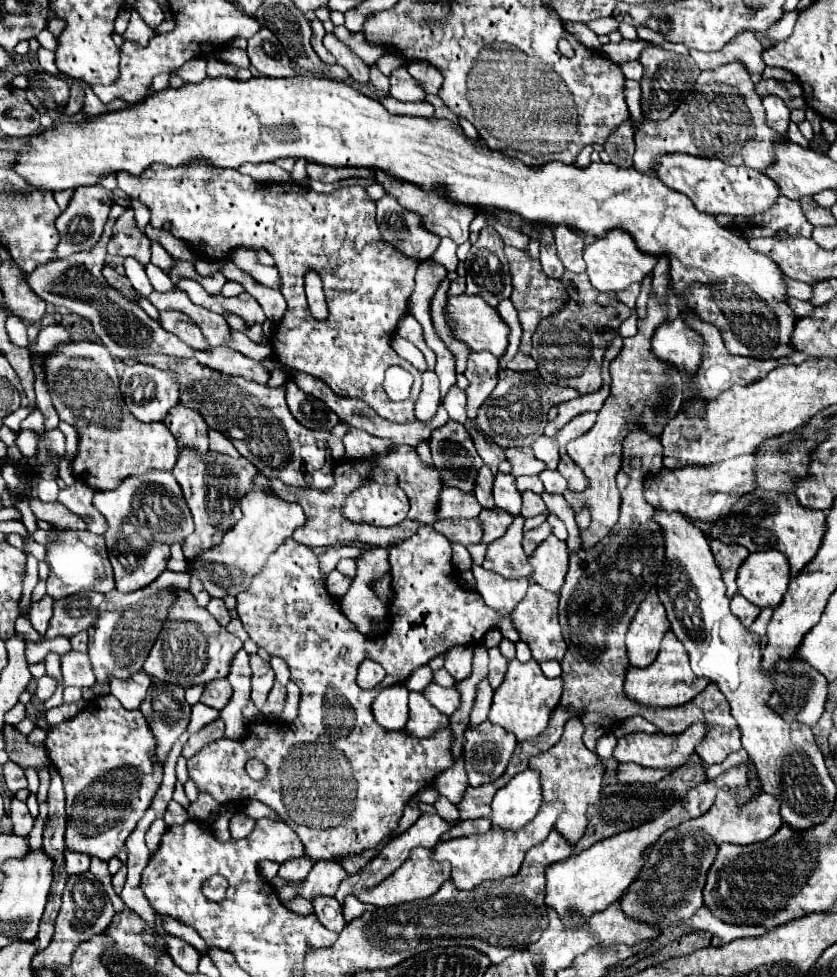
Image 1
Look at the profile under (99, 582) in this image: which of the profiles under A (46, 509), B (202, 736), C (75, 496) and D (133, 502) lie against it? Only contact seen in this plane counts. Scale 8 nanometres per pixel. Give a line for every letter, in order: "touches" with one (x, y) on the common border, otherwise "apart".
A: touches (72, 529)
B: apart
C: touches (94, 532)
D: touches (107, 551)

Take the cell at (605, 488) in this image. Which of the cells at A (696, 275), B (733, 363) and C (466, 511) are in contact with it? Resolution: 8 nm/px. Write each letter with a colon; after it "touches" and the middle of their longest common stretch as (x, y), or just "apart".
A: touches (680, 298)
B: touches (682, 388)
C: apart

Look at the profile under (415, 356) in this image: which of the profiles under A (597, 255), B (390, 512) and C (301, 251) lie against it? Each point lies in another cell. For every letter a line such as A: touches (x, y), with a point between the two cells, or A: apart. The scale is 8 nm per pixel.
A: apart
B: apart
C: touches (401, 356)

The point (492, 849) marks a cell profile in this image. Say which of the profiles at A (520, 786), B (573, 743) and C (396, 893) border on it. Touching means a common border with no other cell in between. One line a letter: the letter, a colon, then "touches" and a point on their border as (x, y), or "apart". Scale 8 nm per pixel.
A: touches (522, 826)
B: touches (561, 810)
C: touches (442, 861)

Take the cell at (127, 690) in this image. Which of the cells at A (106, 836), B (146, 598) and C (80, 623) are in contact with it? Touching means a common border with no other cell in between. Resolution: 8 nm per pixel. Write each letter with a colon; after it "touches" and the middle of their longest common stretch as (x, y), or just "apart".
A: touches (121, 703)
B: touches (123, 678)
C: apart

